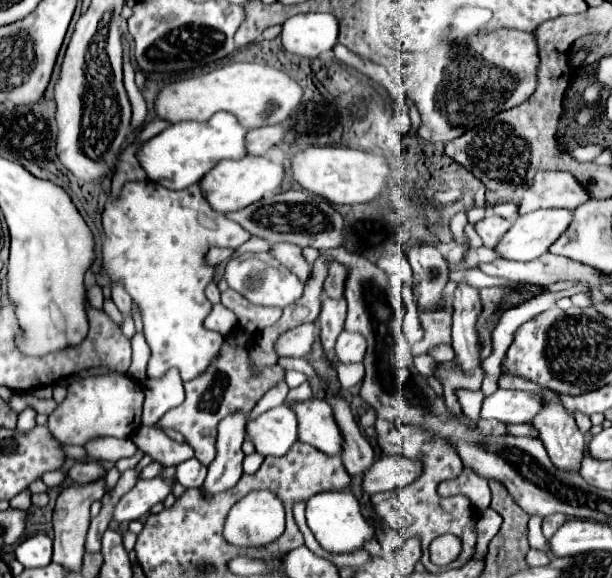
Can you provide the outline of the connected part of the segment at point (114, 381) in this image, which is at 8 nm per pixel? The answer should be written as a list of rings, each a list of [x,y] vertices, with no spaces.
[[[98,375],[68,385],[66,399],[48,417],[48,429],[62,445],[82,445],[88,439],[110,435],[130,437],[142,423],[142,389],[128,375]]]

